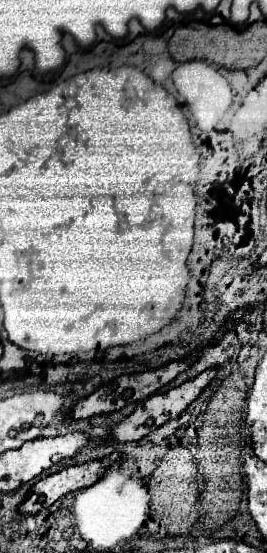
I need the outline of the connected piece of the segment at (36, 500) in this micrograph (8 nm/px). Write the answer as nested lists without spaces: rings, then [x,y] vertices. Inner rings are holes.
[[[113,451],[111,455],[107,455],[103,459],[93,459],[83,465],[73,465],[73,467],[67,467],[63,471],[43,477],[41,481],[37,481],[31,487],[31,493],[27,495],[27,499],[19,507],[19,511],[21,513],[37,513],[41,507],[53,505],[59,497],[93,485],[99,479],[99,475],[109,465],[113,465],[117,459],[121,459],[121,453]]]

